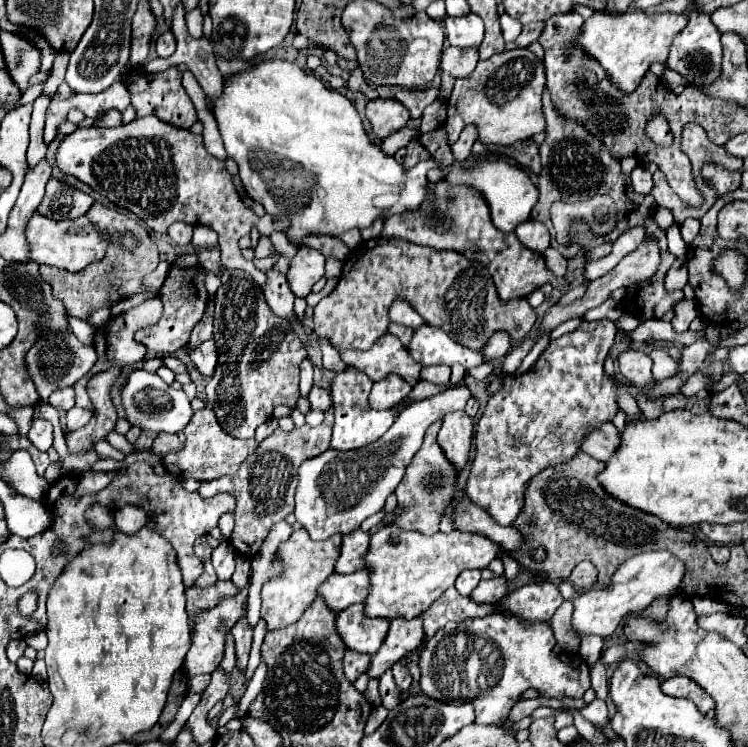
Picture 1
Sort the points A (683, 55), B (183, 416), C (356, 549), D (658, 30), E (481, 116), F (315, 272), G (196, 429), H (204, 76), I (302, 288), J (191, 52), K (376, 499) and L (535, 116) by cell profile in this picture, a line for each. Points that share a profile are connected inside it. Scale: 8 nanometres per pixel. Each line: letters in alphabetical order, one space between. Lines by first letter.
A
B
C
D
E L
F I
G
H J
K

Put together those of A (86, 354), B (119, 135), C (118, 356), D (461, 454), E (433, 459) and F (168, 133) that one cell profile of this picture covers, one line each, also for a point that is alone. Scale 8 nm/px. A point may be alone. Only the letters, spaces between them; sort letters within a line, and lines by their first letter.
A
B F
C
D
E

